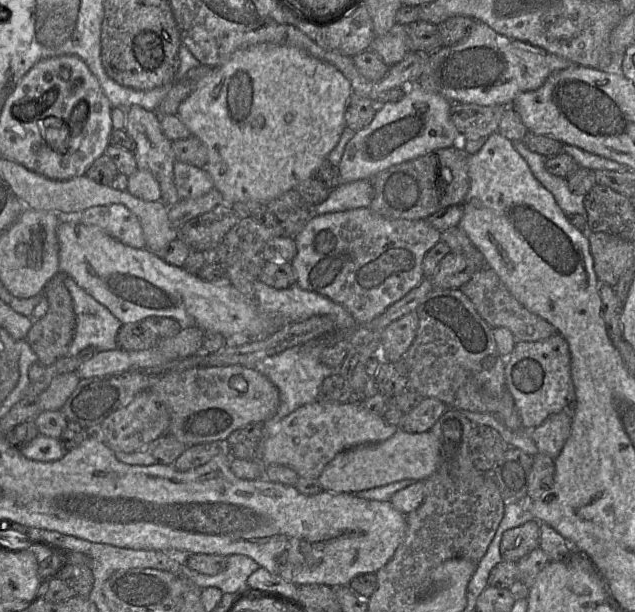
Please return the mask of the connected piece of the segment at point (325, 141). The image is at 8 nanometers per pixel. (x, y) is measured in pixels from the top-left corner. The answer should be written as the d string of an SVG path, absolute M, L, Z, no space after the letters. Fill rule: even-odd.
M263 43L239 49L225 63L212 68L211 72L200 79L195 89L181 102L176 116L189 129L191 135L196 136L205 145L207 163L203 169L212 178L214 187L222 194L224 203L266 203L287 191L294 190L300 182L315 177L316 171L337 145L346 128L345 111L351 94L350 81L335 66L316 59L297 47Z

